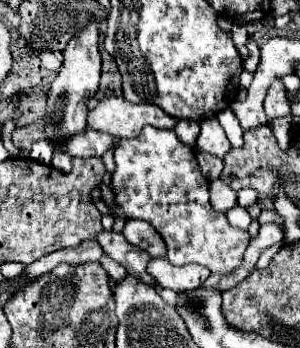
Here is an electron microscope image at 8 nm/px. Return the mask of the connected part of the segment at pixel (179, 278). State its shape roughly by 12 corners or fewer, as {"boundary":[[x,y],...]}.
{"boundary":[[150,259],[146,271],[172,291],[200,287],[210,271],[202,265],[174,267]]}

